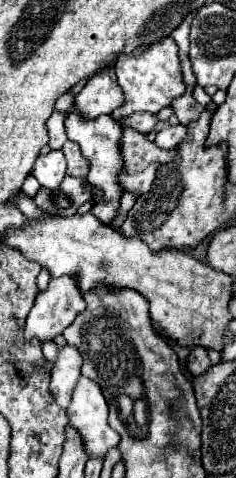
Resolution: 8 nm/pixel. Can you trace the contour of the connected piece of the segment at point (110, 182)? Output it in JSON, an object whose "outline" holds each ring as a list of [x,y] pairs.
{"outline":[[[71,109],[67,113],[67,117],[65,117],[65,133],[67,133],[67,137],[71,141],[79,143],[83,155],[91,163],[91,171],[89,171],[87,181],[91,185],[97,185],[97,187],[103,189],[105,203],[95,203],[91,213],[95,217],[99,217],[99,221],[103,221],[105,225],[109,225],[111,219],[117,213],[119,199],[121,199],[121,189],[119,189],[119,183],[117,183],[117,173],[119,173],[119,169],[123,169],[123,159],[119,157],[119,133],[121,133],[121,125],[115,119],[111,119],[109,115],[99,115],[95,119],[87,119],[77,109]]]}

